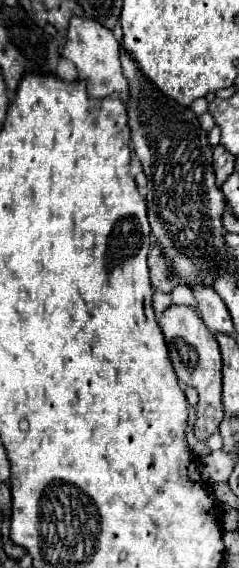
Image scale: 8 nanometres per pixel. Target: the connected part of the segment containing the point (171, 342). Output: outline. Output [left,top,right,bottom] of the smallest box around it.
[159,306,223,440]

